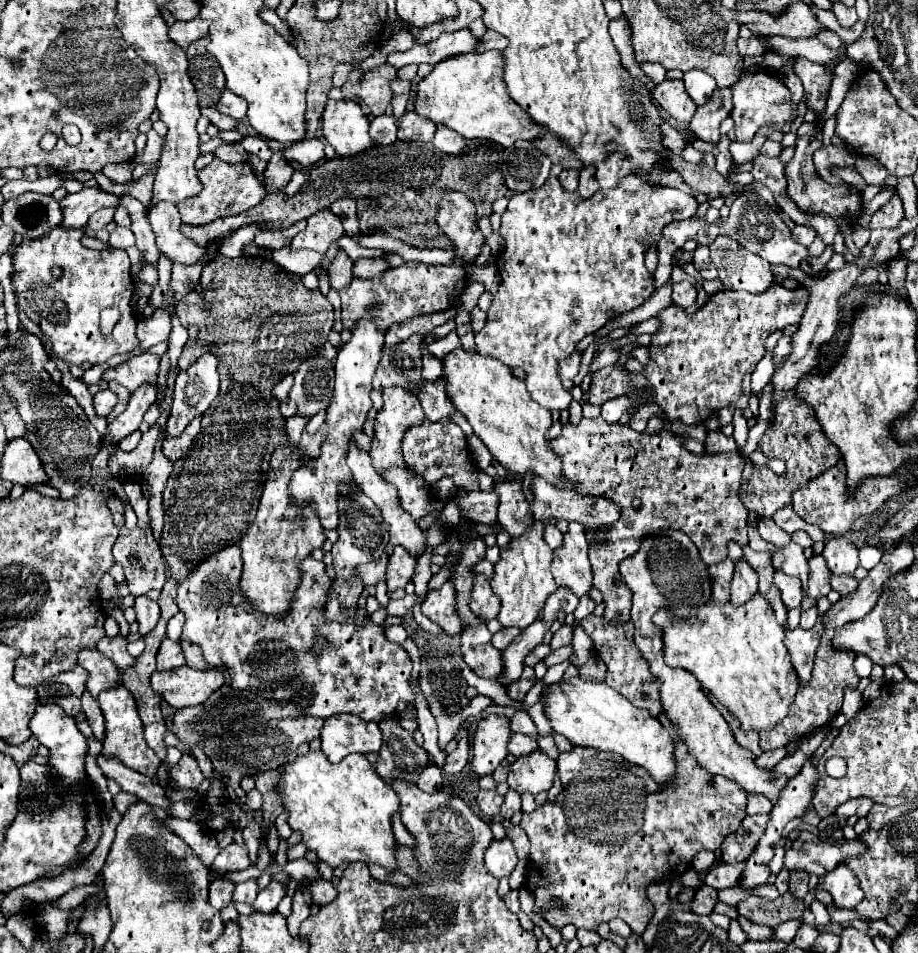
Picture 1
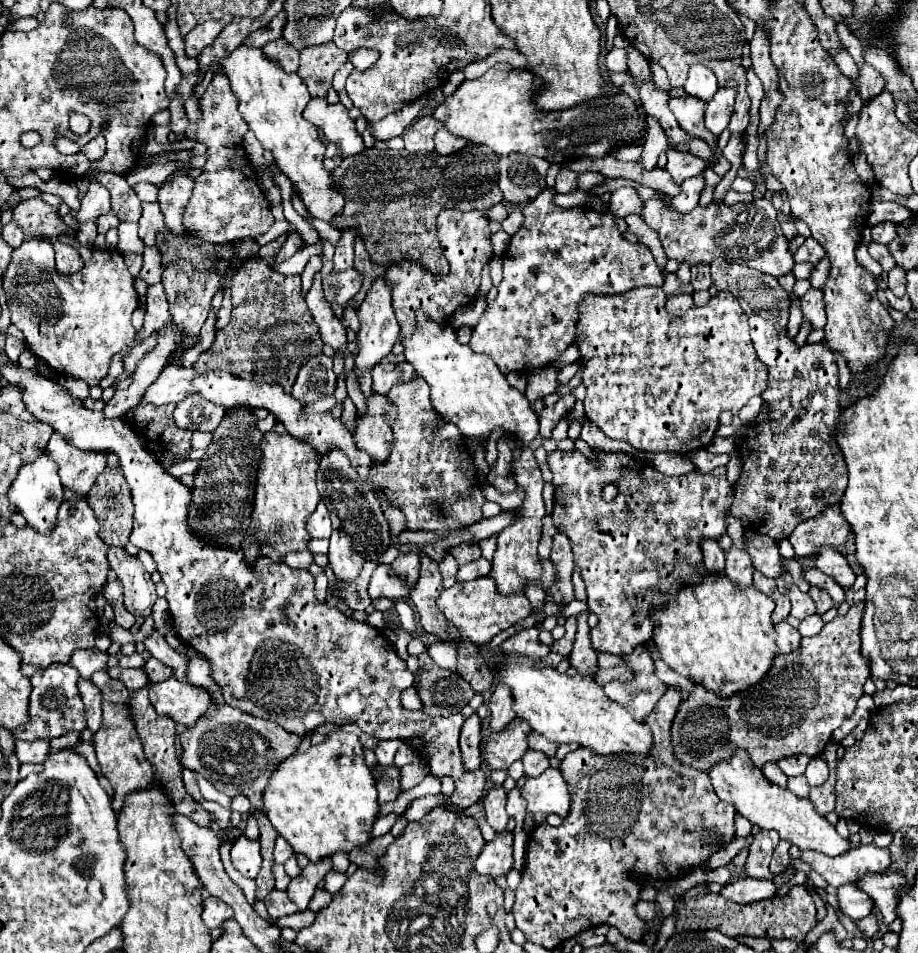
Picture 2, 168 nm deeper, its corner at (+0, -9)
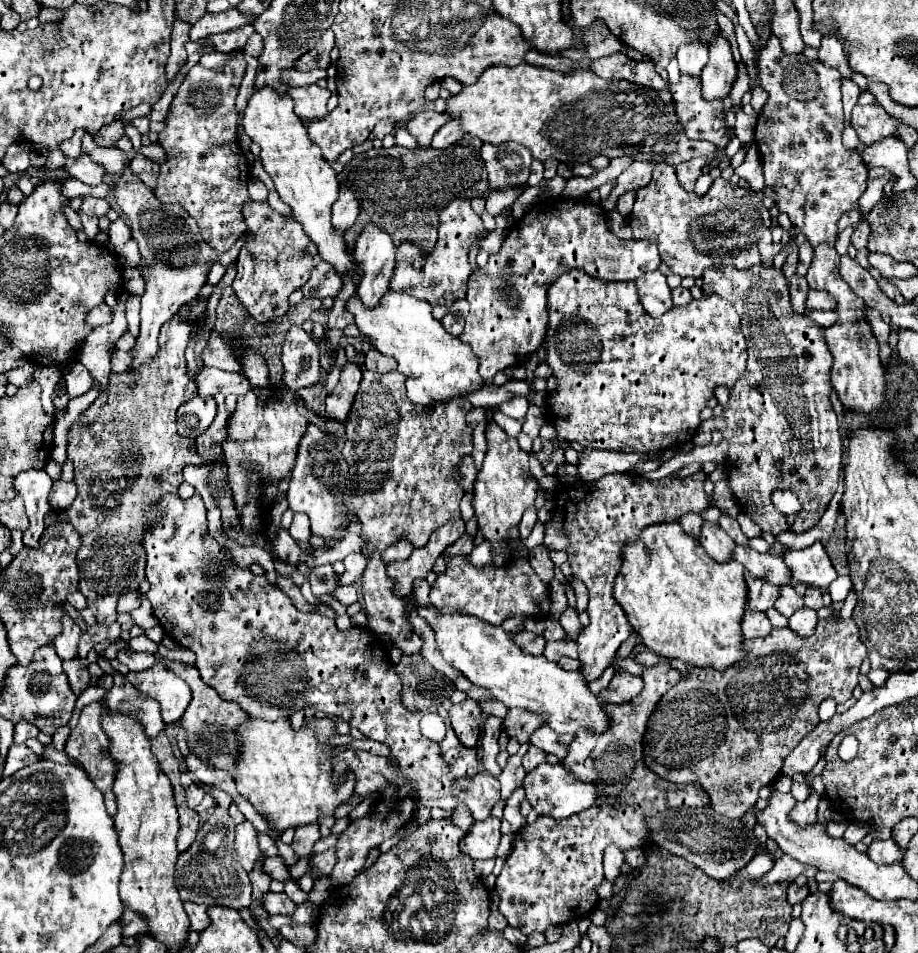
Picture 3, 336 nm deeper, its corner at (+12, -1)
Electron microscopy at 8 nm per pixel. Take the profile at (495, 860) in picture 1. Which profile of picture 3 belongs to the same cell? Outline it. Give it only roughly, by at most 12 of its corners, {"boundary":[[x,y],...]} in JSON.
{"boundary":[[495,817],[475,821],[461,839],[471,859],[495,859],[501,831]]}

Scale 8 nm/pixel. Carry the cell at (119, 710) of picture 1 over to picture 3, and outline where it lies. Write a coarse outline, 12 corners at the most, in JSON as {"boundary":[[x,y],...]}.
{"boundary":[[103,705],[83,707],[65,753],[117,813],[111,785],[117,763],[99,723]]}

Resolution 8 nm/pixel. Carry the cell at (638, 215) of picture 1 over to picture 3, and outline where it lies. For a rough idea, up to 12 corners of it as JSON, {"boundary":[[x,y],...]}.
{"boundary":[[542,201],[475,269],[459,339],[487,385],[543,345],[547,289],[635,281],[655,243],[603,209]]}

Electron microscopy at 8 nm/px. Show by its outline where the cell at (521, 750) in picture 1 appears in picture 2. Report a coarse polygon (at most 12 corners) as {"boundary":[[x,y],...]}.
{"boundary":[[527,749],[525,775],[537,777],[549,767],[545,753]]}

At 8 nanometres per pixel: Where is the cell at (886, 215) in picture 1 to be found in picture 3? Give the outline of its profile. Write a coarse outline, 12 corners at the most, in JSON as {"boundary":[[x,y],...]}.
{"boundary":[[859,223],[851,235],[855,249],[867,247],[869,223]]}

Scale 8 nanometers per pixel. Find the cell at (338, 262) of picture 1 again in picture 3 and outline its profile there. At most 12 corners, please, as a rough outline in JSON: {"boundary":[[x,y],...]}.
{"boundary":[[341,183],[333,225],[345,231],[359,215],[355,195]]}

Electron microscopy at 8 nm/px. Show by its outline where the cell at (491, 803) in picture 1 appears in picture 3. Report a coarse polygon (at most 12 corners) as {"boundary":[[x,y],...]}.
{"boundary":[[477,773],[451,789],[475,821],[499,801],[495,777]]}

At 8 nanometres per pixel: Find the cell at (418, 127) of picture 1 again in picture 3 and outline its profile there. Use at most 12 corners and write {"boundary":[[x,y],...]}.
{"boundary":[[419,113],[407,131],[429,145],[437,129],[451,117],[445,113]]}

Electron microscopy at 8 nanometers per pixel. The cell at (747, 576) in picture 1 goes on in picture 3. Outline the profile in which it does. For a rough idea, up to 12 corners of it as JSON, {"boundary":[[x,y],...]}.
{"boundary":[[719,523],[701,525],[699,543],[717,561],[729,561],[735,541]]}

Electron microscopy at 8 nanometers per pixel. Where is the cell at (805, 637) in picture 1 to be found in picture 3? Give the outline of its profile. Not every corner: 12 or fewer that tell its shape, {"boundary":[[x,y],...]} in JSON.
{"boundary":[[747,609],[741,621],[745,639],[765,637],[771,623],[765,613]]}

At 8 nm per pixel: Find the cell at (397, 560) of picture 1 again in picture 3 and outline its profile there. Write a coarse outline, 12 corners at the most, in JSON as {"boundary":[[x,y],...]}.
{"boundary":[[407,539],[389,545],[381,557],[385,563],[405,561],[413,553]]}

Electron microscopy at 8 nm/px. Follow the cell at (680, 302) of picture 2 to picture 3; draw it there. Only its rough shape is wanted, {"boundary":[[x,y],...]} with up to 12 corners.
{"boundary":[[661,271],[637,279],[639,301],[647,315],[661,317],[673,307]]}

